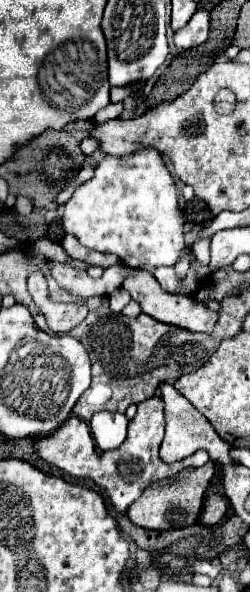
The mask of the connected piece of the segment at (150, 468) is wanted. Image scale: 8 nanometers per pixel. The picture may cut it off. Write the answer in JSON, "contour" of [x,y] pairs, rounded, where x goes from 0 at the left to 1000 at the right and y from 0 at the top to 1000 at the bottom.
{"contour":[[[612,669],[580,679],[556,679],[548,689],[556,689],[548,703],[516,713],[500,747],[460,760],[396,764],[380,757],[356,716],[316,703],[276,703],[236,720],[236,726],[212,726],[204,733],[188,733],[188,740],[180,736],[148,740],[132,750],[132,760],[164,777],[244,791],[284,804],[372,811],[436,834],[460,861],[492,868],[612,814],[636,814],[644,807],[700,807],[700,801],[716,801],[732,791],[796,791],[820,780],[836,780],[828,764],[780,764],[748,770],[732,780],[660,784],[636,774],[636,753],[660,730],[660,682],[636,669]]]}

